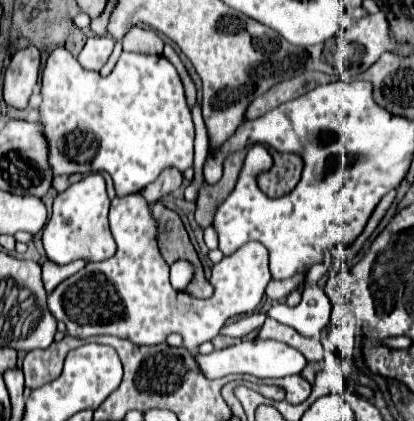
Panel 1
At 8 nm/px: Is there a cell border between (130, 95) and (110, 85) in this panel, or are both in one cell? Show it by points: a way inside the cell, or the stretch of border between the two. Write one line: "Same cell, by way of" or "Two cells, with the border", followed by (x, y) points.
Same cell, by way of (123, 87)

